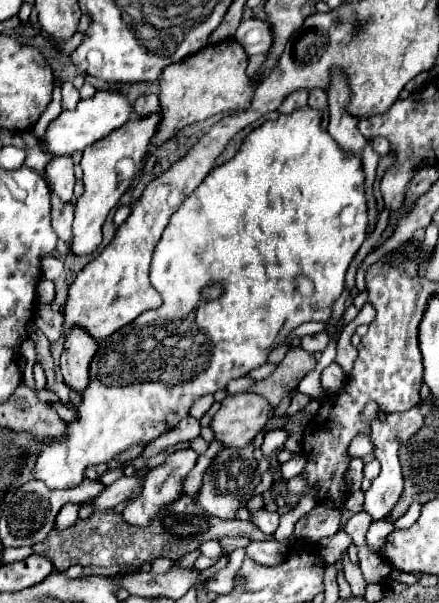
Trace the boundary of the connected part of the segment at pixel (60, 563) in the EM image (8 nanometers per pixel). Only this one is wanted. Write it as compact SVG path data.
M182 495L174 505L160 511L150 527L140 529L128 525L122 515L114 515L112 511L96 511L86 521L78 521L74 527L66 531L52 531L44 541L32 545L32 553L48 555L56 571L66 571L72 565L100 565L100 567L132 567L138 569L144 561L154 561L158 557L180 559L190 551L198 549L204 541L220 541L222 537L248 537L250 541L264 541L264 535L250 521L224 521L208 515L200 505L196 505L188 495Z

